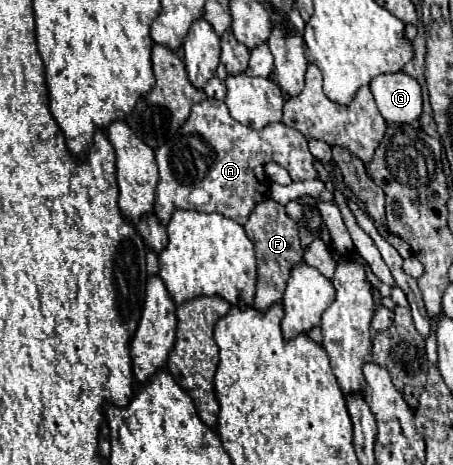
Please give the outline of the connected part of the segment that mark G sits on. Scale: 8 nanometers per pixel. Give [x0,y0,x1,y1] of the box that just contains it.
[370,72,422,124]

